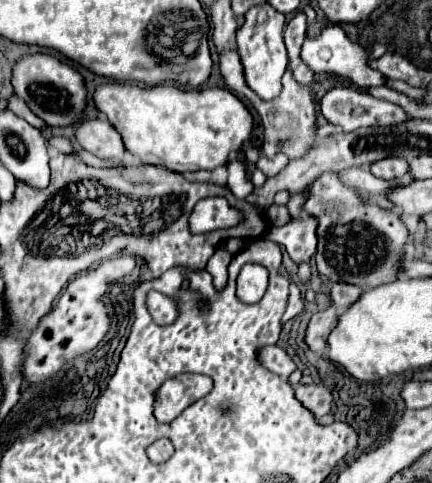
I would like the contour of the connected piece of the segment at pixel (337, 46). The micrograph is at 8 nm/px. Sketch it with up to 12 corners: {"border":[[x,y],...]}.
{"border":[[337,24],[305,40],[311,70],[335,72],[363,88],[387,82],[367,60],[387,52],[351,42]]}

